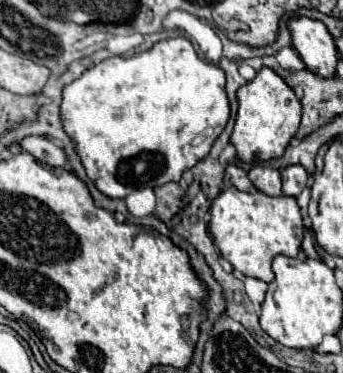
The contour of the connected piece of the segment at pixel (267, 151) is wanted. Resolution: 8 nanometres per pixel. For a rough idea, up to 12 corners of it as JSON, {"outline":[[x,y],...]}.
{"outline":[[269,67],[239,91],[241,161],[281,157],[301,99]]}

